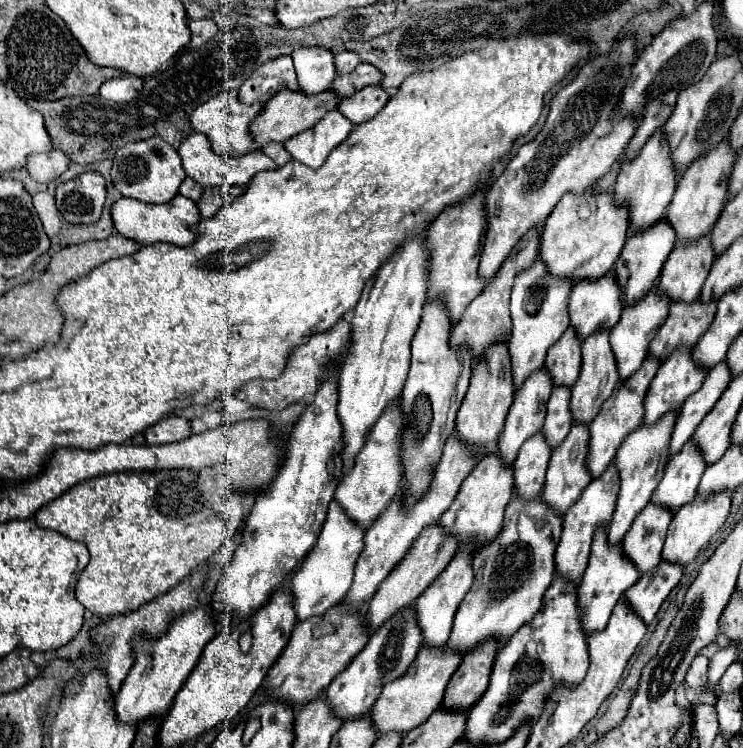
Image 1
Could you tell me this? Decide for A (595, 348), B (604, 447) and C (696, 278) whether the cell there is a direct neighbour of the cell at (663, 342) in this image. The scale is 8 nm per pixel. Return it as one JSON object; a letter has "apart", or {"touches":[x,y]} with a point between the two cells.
{"A":"apart","B":{"touches":[655,357]},"C":{"touches":[684,301]}}

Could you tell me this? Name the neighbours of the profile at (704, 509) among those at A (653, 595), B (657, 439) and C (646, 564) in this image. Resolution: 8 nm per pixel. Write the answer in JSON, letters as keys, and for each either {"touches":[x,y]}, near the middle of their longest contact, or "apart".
{"A":{"touches":[673,564]},"B":"apart","C":{"touches":[665,537]}}

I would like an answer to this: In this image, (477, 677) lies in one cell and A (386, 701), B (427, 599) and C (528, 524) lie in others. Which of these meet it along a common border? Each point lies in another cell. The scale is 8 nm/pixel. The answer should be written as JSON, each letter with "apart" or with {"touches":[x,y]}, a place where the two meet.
{"A":{"touches":[449,679]},"B":"apart","C":{"touches":[481,642]}}

